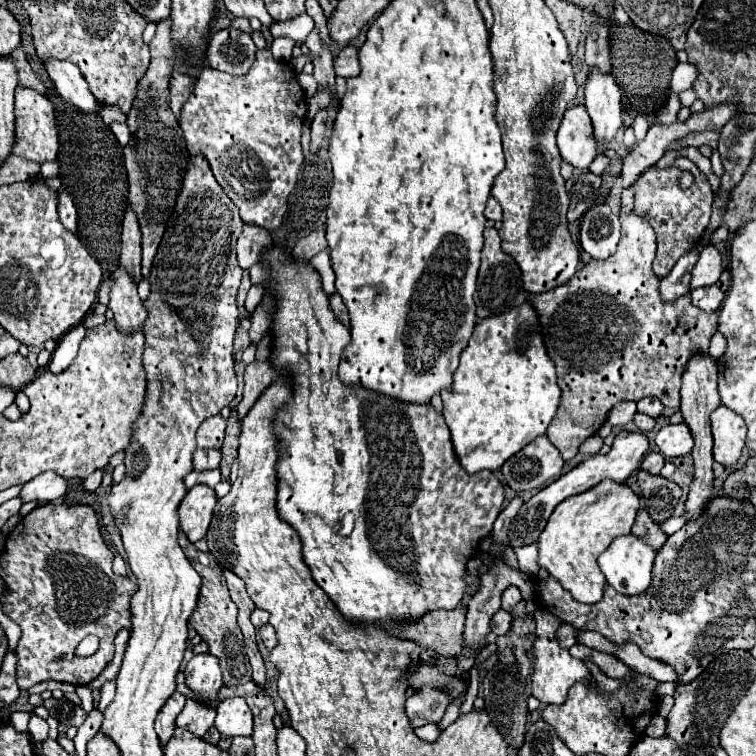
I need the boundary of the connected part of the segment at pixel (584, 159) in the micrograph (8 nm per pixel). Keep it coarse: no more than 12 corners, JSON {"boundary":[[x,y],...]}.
{"boundary":[[583,104],[567,108],[557,132],[561,158],[575,168],[597,144]]}

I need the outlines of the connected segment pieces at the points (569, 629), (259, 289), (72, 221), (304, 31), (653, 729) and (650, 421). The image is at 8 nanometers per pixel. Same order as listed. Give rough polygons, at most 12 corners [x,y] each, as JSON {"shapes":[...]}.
{"shapes":[[[563,622],[555,638],[563,648],[577,642],[577,628]],[[263,284],[251,286],[245,308],[249,312],[261,302],[265,286]],[[59,190],[59,218],[77,230],[77,210],[65,190]],[[304,13],[270,27],[274,38],[305,42],[314,26]],[[659,714],[647,724],[645,736],[665,736],[665,718]],[[635,414],[633,424],[641,432],[649,432],[655,426],[655,418],[647,414]]]}

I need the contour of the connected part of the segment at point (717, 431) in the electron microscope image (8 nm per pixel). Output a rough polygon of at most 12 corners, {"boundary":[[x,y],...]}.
{"boundary":[[727,406],[711,412],[713,456],[731,468],[747,426]]}

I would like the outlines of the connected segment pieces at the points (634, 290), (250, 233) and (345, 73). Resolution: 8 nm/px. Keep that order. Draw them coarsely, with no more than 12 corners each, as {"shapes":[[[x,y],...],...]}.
{"shapes":[[[653,228],[529,296],[565,462],[621,400],[679,408],[719,316],[659,298]],[[243,226],[237,258],[251,268],[271,248],[271,234]],[[345,46],[333,60],[337,76],[359,74],[357,48]]]}

